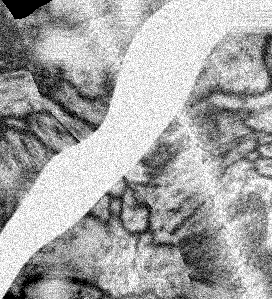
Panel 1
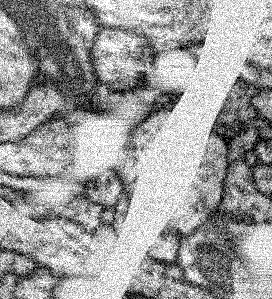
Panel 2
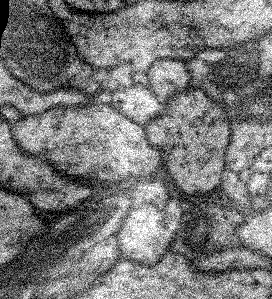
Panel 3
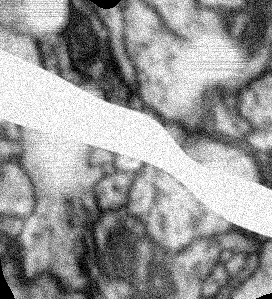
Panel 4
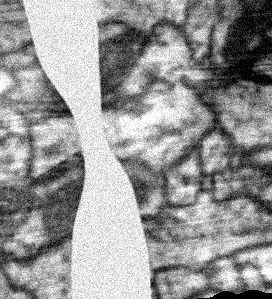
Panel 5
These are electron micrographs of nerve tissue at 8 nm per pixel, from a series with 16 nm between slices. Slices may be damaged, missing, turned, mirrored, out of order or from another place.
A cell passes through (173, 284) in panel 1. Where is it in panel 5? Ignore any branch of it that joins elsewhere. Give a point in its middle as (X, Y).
(58, 278)

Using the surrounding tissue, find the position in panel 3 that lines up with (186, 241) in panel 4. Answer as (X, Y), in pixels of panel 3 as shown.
(226, 142)

